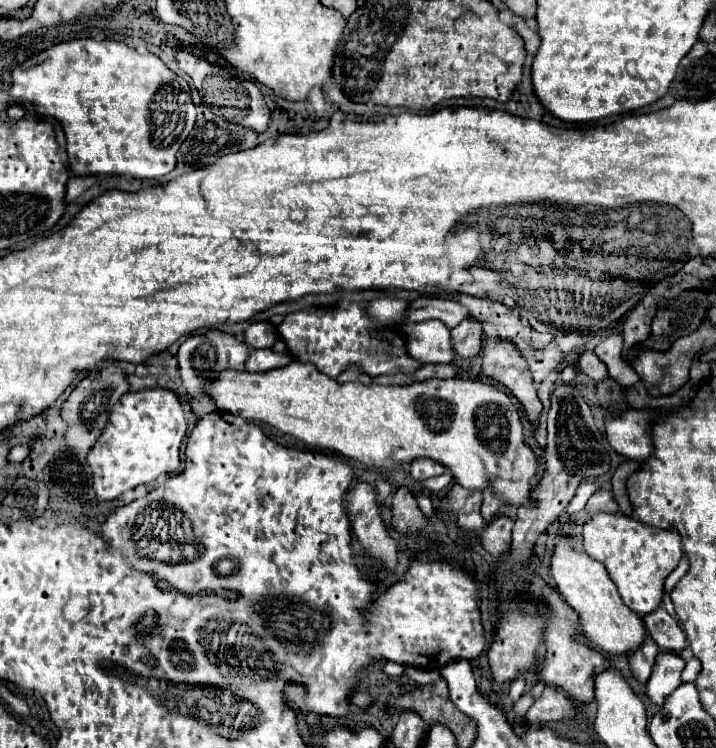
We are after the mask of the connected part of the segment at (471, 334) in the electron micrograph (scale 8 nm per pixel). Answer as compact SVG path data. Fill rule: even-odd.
M463 320L455 330L451 330L455 352L461 358L479 356L483 350L483 336L485 336L483 326L481 322L475 320Z

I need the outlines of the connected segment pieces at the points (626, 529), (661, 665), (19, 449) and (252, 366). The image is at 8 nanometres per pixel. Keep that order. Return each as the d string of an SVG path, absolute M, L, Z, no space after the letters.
M595 514L583 526L583 550L593 560L605 564L607 574L619 588L623 602L639 616L647 616L659 608L665 578L677 568L683 556L679 534L651 528L637 518L621 514Z
M659 654L653 666L653 674L647 682L647 696L653 704L663 706L665 698L673 694L681 686L681 672L683 672L683 658L677 654Z
M19 442L11 448L11 462L23 462L31 452L31 444L25 444L25 442Z
M253 350L245 362L245 368L249 372L265 372L273 368L283 368L291 362L291 356L287 352L279 354L273 350Z

